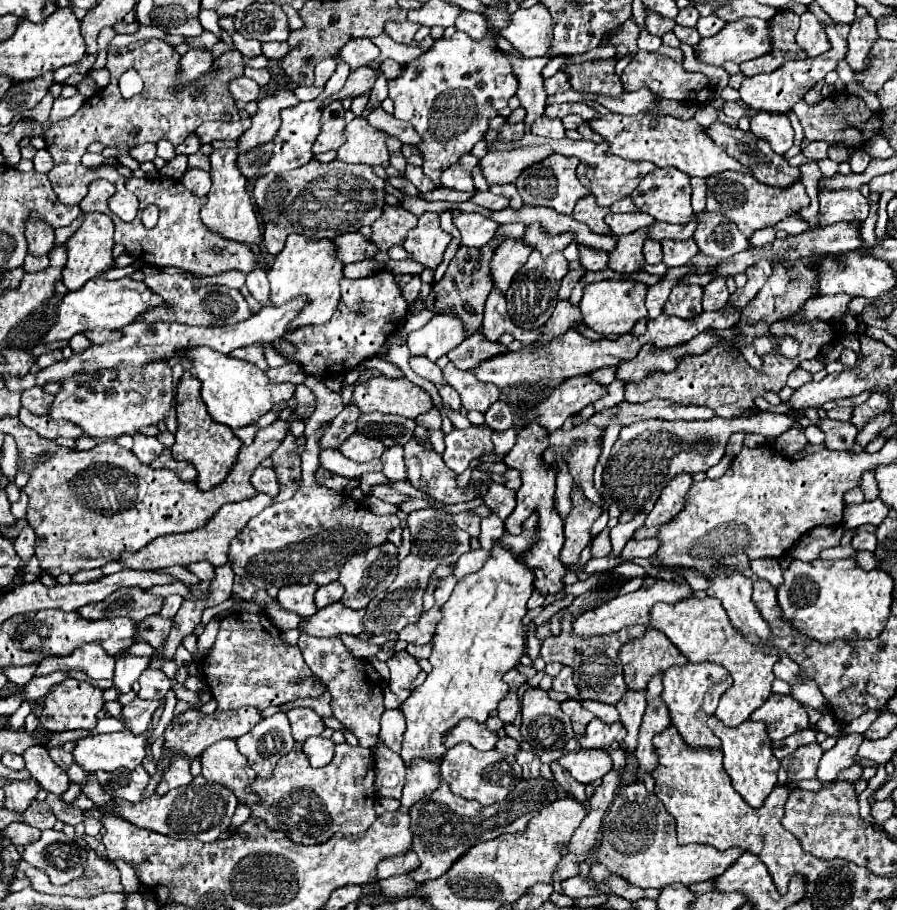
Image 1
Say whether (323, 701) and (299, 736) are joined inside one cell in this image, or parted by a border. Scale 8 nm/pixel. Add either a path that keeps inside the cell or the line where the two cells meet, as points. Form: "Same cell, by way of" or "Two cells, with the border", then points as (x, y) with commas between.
Two cells, with the border (287, 714), (287, 711), (290, 711), (292, 708), (302, 707), (312, 709), (322, 718)

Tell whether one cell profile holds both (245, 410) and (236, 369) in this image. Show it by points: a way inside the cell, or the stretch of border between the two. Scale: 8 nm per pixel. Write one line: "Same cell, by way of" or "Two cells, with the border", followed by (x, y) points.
Same cell, by way of (242, 389)

